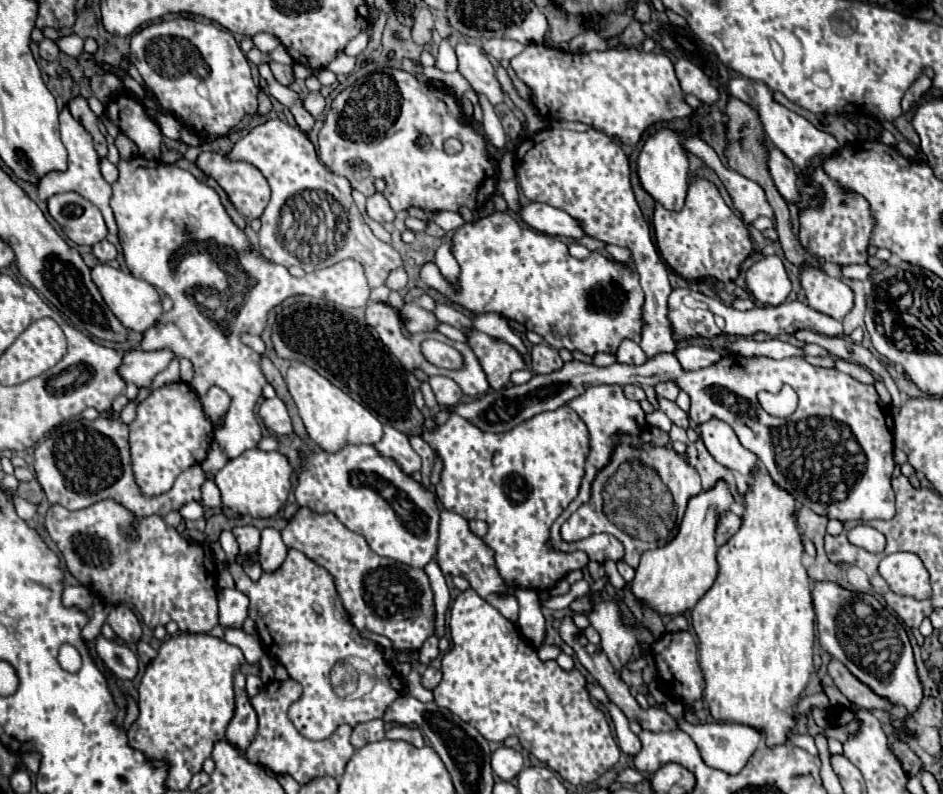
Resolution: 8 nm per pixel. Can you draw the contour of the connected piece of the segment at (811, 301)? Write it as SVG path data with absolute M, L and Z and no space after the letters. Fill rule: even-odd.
M812 266L800 272L800 282L806 292L806 304L822 314L842 320L854 306L854 292L850 286Z

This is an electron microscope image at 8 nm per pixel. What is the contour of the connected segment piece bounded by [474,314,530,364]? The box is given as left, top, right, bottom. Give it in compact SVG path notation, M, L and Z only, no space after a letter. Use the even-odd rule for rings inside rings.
M478 314L478 316L474 316L474 326L476 326L480 332L484 332L484 334L488 334L488 336L492 336L492 338L498 338L498 340L504 340L504 342L508 342L510 346L514 346L514 348L520 352L522 360L524 360L526 364L530 364L530 354L528 354L524 342L520 340L520 336L516 336L516 334L510 330L510 326L506 324L506 320L504 320L500 314Z

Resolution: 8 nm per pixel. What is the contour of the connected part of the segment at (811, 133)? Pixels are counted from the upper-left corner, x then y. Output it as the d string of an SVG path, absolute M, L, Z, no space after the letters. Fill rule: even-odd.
M738 76L738 78L732 78L732 80L730 80L728 90L730 90L730 94L732 94L734 98L746 102L748 106L752 106L752 108L758 112L766 136L768 136L768 138L774 142L774 146L780 148L800 170L806 168L812 158L830 158L830 156L840 148L838 142L834 140L834 136L830 136L830 134L814 128L806 118L802 118L802 116L798 116L796 112L792 112L792 110L784 108L782 104L778 104L778 102L772 98L772 92L770 92L770 88L768 88L766 84L762 84L762 82L752 82L752 80L748 80L748 78L740 78L740 76Z

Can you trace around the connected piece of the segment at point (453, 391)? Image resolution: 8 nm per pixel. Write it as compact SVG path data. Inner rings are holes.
M432 376L428 378L430 386L432 386L432 392L436 396L436 402L440 408L452 408L458 404L458 400L462 398L462 390L460 386L450 380L450 378L442 378L442 376Z

